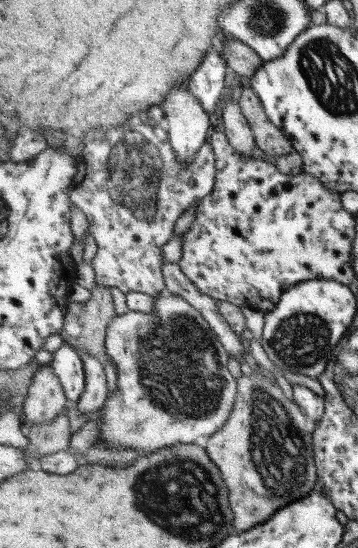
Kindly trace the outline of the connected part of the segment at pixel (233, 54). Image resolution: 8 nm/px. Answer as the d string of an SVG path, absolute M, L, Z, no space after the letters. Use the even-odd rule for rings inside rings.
M227 40L223 55L227 65L240 76L252 77L259 71L259 67L265 66L265 59L247 43L241 40Z

